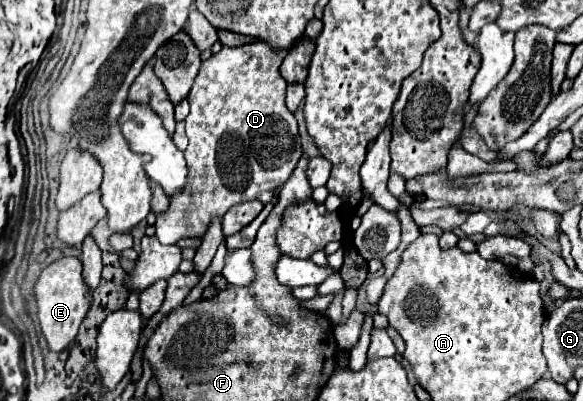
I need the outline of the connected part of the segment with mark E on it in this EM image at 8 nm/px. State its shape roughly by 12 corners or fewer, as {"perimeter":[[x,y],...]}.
{"perimeter":[[77,257],[43,269],[39,325],[53,351],[75,341],[91,307]]}

